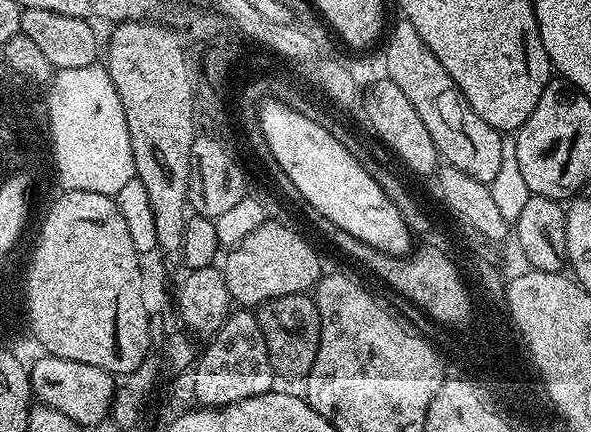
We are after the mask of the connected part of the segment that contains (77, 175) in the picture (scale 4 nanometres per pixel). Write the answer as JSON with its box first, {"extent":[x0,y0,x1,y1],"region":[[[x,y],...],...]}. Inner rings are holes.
{"extent":[47,62,136,191],"region":[[[98,62],[85,65],[81,69],[61,69],[55,71],[49,80],[47,92],[48,115],[51,118],[51,146],[53,159],[55,155],[55,171],[59,179],[69,191],[78,191],[88,185],[113,183],[123,186],[136,178],[133,149],[129,141],[129,125],[125,125],[125,109],[121,109],[121,97],[117,97],[117,89],[113,89],[113,81],[109,77],[106,66]]]}

